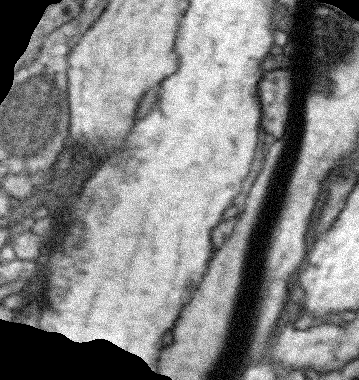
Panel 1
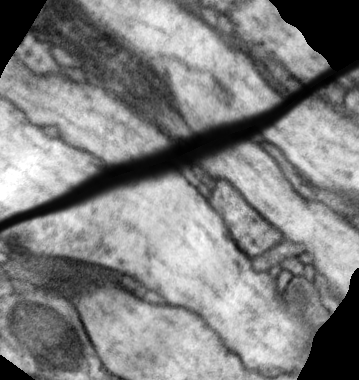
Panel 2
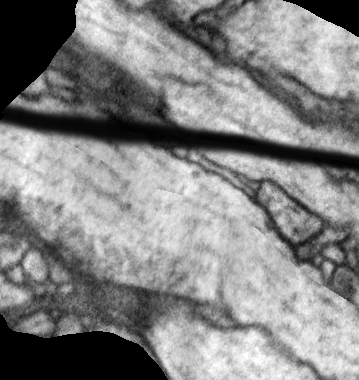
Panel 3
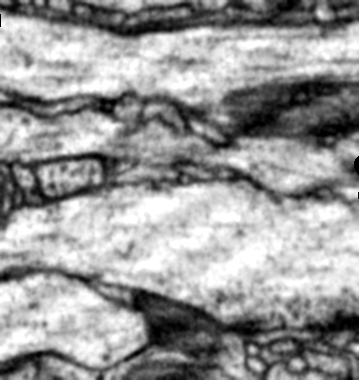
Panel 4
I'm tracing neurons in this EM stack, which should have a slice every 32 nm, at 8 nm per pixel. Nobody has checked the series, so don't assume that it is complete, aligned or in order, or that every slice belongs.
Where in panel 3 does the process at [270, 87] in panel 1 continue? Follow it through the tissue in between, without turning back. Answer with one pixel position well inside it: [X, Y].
[293, 222]

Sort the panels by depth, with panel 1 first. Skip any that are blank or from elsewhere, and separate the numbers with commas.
1, 3, 2, 4

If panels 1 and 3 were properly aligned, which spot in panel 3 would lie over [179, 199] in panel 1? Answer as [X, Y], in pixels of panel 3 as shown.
[177, 205]

